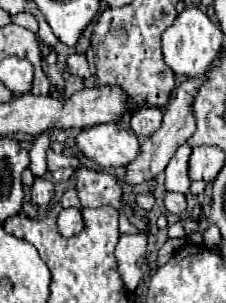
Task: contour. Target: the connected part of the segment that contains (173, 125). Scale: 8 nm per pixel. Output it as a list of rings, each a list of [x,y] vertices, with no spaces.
[[[204,76],[202,78],[188,78],[184,84],[180,84],[176,88],[176,96],[174,96],[174,100],[170,100],[170,106],[164,112],[164,120],[162,120],[160,130],[154,132],[152,136],[148,136],[140,144],[140,152],[138,152],[136,160],[132,160],[128,166],[124,166],[124,170],[126,170],[126,174],[122,178],[124,184],[136,186],[136,184],[148,182],[152,176],[160,174],[166,168],[166,164],[170,162],[170,158],[176,152],[176,148],[182,146],[194,134],[196,120],[192,118],[192,94],[196,94],[196,86],[200,86],[200,82],[204,82]]]

